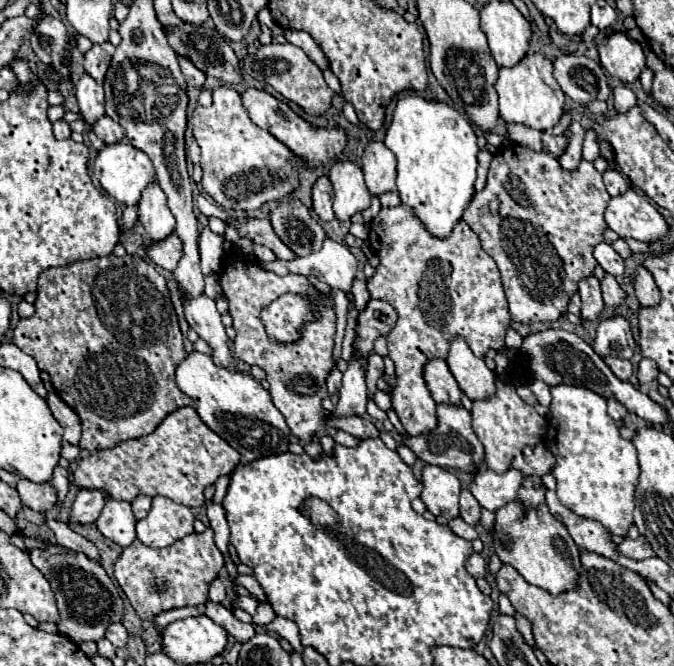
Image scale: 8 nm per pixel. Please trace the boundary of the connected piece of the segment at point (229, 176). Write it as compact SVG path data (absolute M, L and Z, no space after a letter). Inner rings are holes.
M220 86L212 94L212 106L196 106L192 114L192 132L202 152L202 188L226 210L256 210L264 202L282 198L298 186L300 162L276 140L252 124L240 94L232 86Z

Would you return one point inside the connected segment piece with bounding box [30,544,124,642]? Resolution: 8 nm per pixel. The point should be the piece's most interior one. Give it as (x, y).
(88, 602)

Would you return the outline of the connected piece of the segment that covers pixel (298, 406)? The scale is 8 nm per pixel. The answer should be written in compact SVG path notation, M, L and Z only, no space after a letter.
M236 248L226 252L220 274L222 290L230 302L230 314L234 318L234 354L248 362L256 364L266 372L266 380L270 384L268 392L272 396L274 406L284 414L288 428L298 440L310 440L318 430L324 428L322 400L328 396L326 392L326 376L334 368L332 362L332 346L336 334L336 314L330 300L320 302L320 316L304 324L300 330L300 340L296 344L272 344L264 332L264 324L260 320L260 308L268 306L272 300L282 296L284 292L312 292L312 284L306 276L276 276L274 272L264 272L256 268L246 256L240 256Z

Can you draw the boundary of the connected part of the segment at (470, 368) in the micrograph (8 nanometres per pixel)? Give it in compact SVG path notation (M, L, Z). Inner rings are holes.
M452 340L446 362L460 390L470 400L488 400L496 394L496 374L488 370L482 358L476 358L472 354L464 340Z

